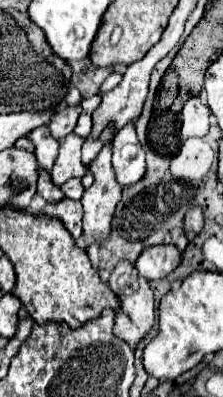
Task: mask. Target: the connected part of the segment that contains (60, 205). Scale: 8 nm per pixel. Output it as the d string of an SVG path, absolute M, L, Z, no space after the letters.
M59 200L53 204L47 204L43 210L47 216L55 216L59 218L65 228L71 232L71 236L77 240L81 236L81 218L83 218L83 206L79 204L79 200Z

